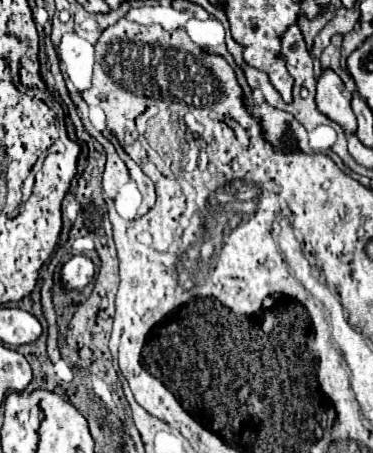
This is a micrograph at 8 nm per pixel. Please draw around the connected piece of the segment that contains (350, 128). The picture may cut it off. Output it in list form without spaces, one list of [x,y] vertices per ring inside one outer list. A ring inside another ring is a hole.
[[[325,69],[317,81],[317,109],[331,121],[339,123],[343,133],[349,137],[357,131],[357,119],[351,109],[351,93],[343,81],[331,69]]]

